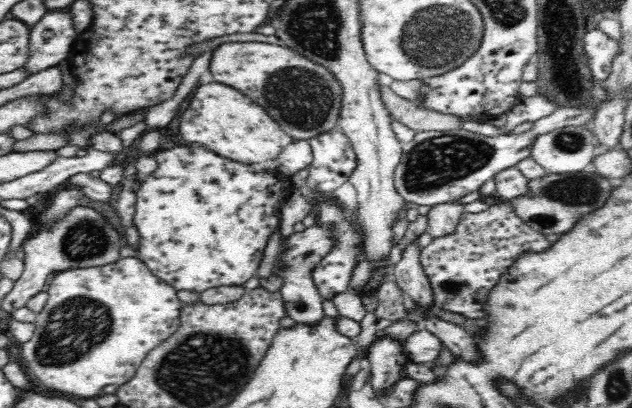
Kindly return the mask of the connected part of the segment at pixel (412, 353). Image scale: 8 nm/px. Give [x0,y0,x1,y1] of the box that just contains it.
[402,326,443,364]

